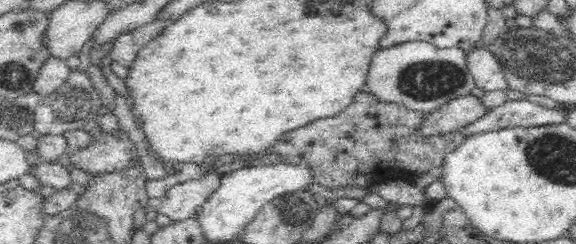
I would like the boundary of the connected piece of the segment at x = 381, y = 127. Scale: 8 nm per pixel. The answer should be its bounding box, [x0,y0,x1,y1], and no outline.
[269,90,468,193]

